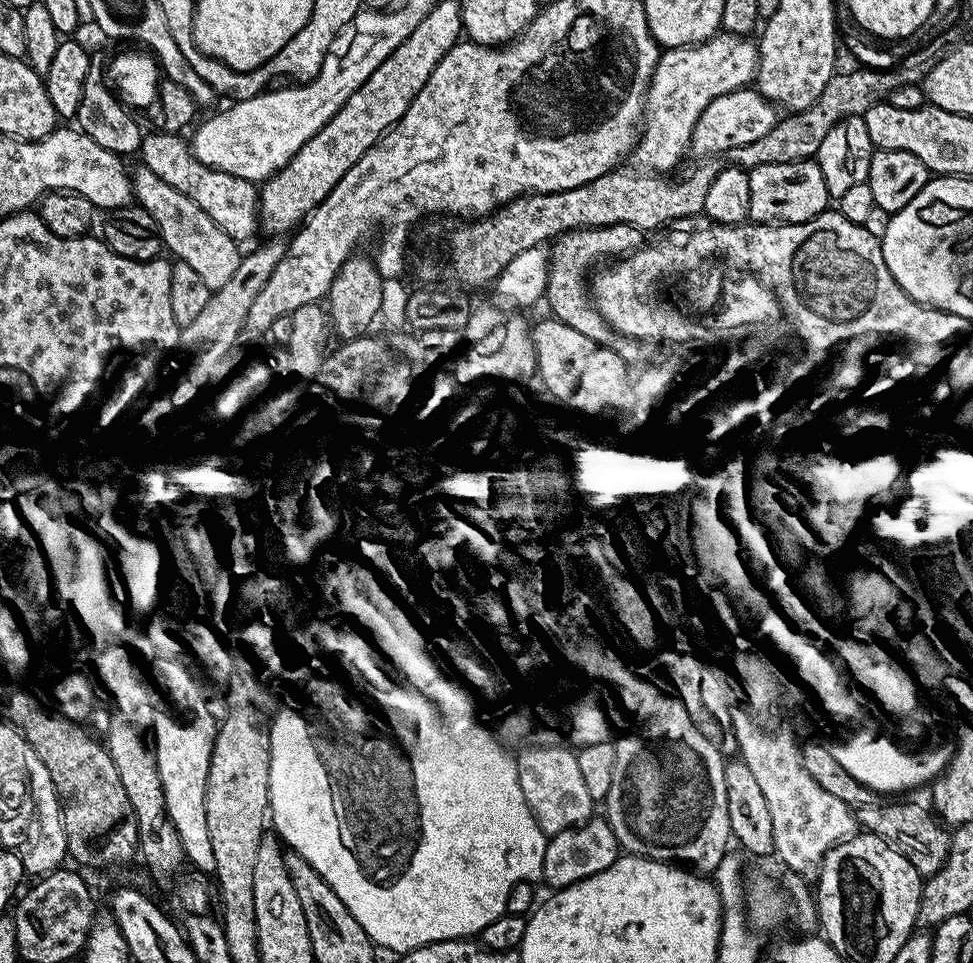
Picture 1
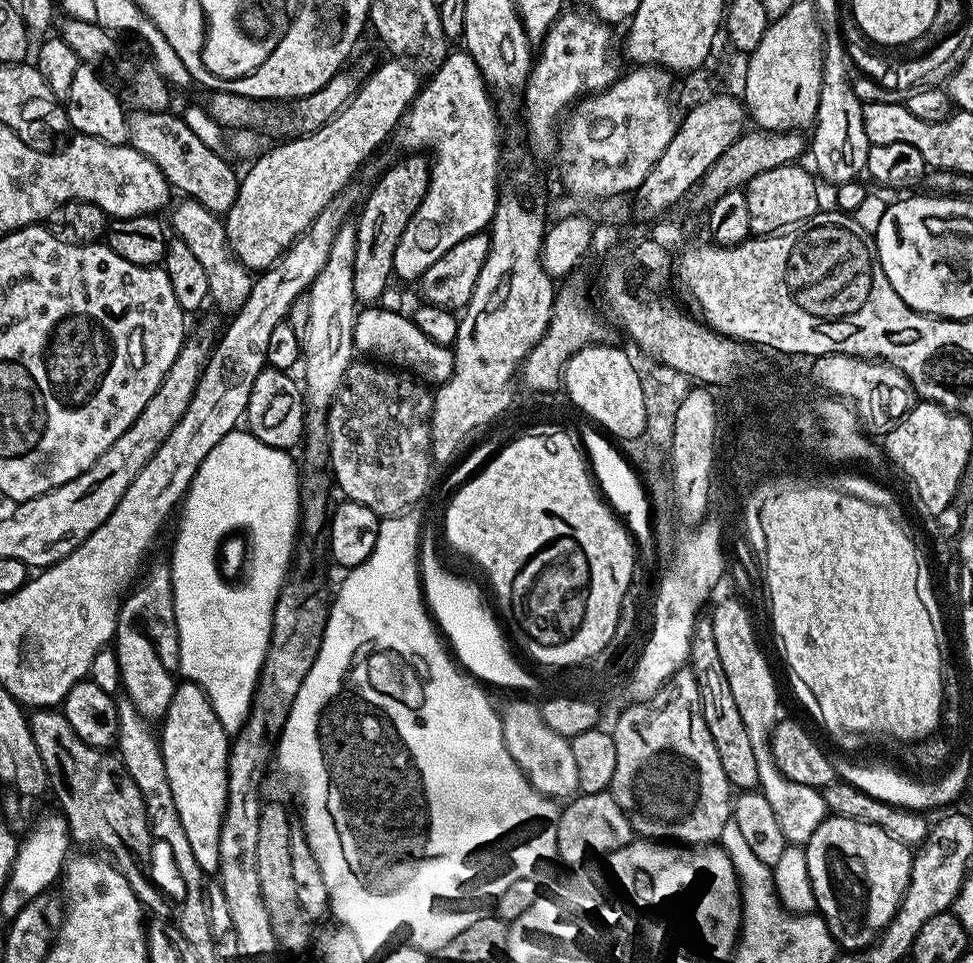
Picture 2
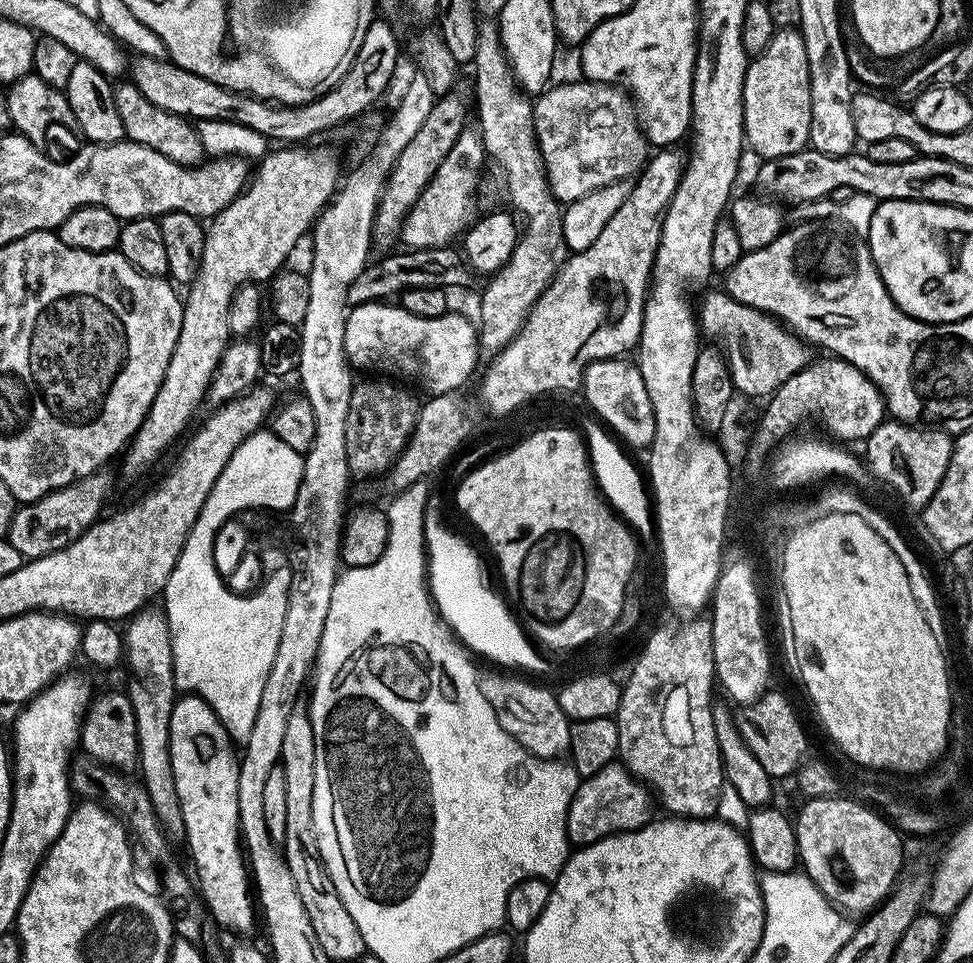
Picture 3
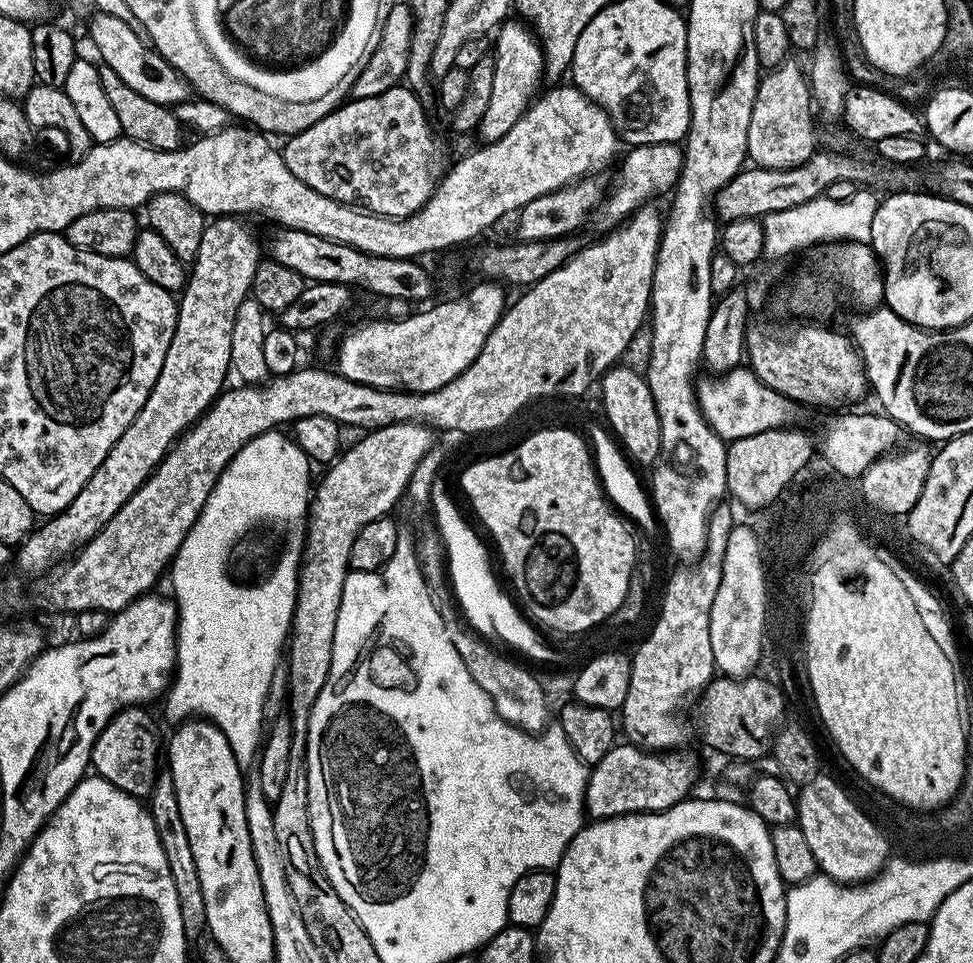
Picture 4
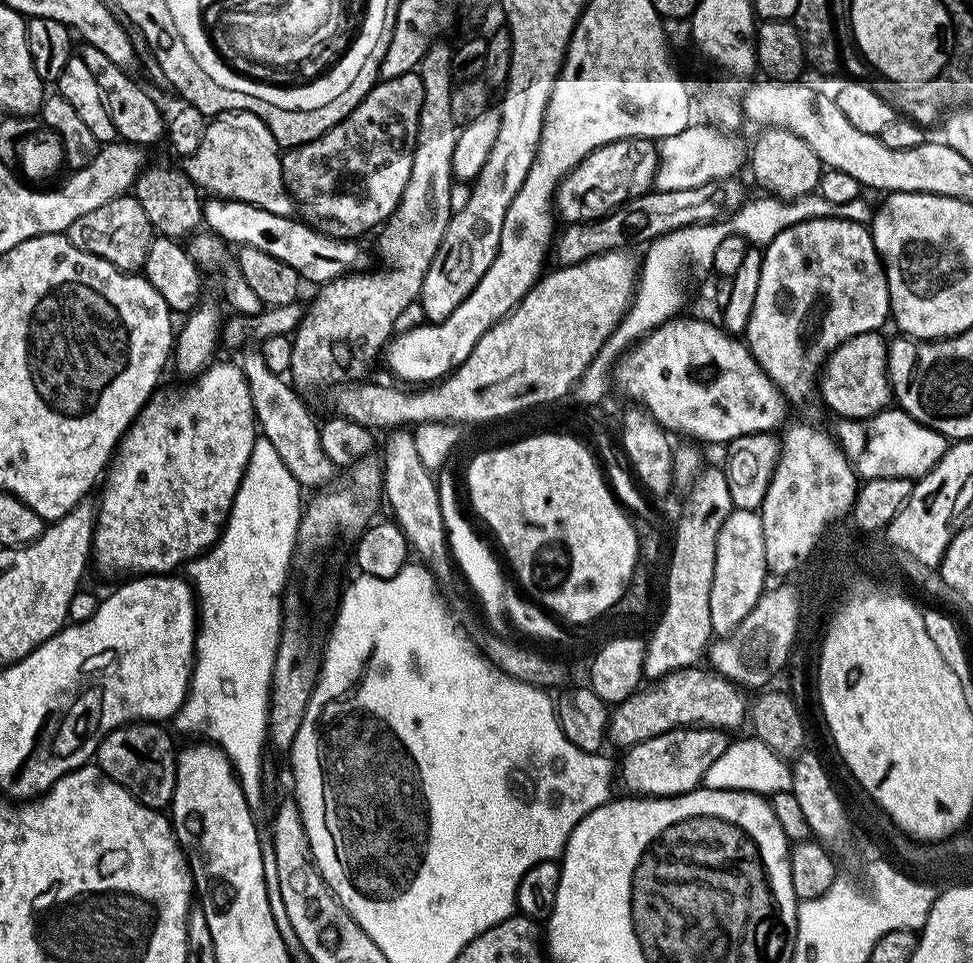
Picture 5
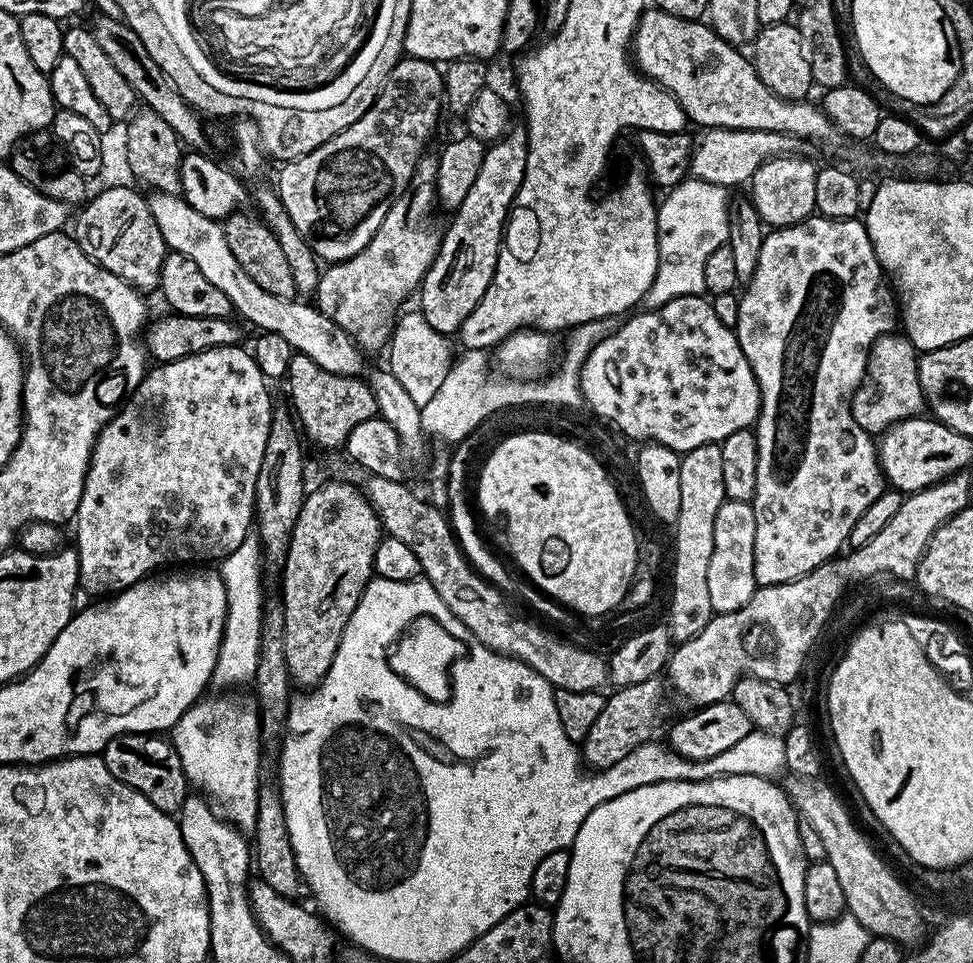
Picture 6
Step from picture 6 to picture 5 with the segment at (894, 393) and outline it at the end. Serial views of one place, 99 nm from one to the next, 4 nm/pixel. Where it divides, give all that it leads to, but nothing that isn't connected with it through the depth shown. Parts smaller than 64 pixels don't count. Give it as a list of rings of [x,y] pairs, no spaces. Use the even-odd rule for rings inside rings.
[[[879,331],[858,334],[850,338],[828,355],[824,367],[818,377],[818,396],[824,399],[824,404],[837,417],[845,420],[865,420],[874,414],[884,411],[893,403],[892,386],[888,382],[888,346],[889,341],[880,337]]]

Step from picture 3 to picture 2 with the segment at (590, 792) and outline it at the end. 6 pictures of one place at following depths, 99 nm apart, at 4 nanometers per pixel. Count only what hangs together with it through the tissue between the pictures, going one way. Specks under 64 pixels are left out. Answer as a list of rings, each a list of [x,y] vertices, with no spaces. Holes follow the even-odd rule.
[[[611,791],[586,794],[580,792],[559,809],[556,818],[556,858],[562,865],[583,866],[593,858],[609,856],[614,850],[632,843],[634,833],[622,806],[614,802]]]

